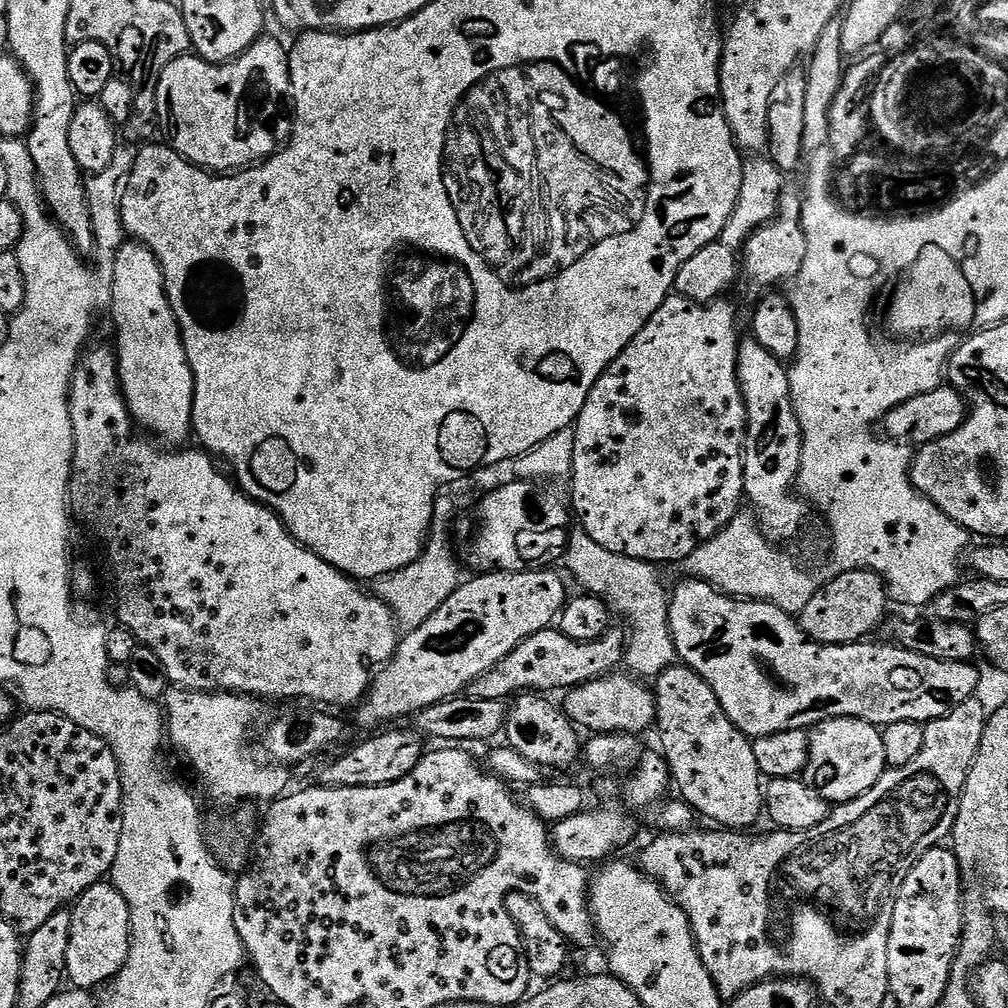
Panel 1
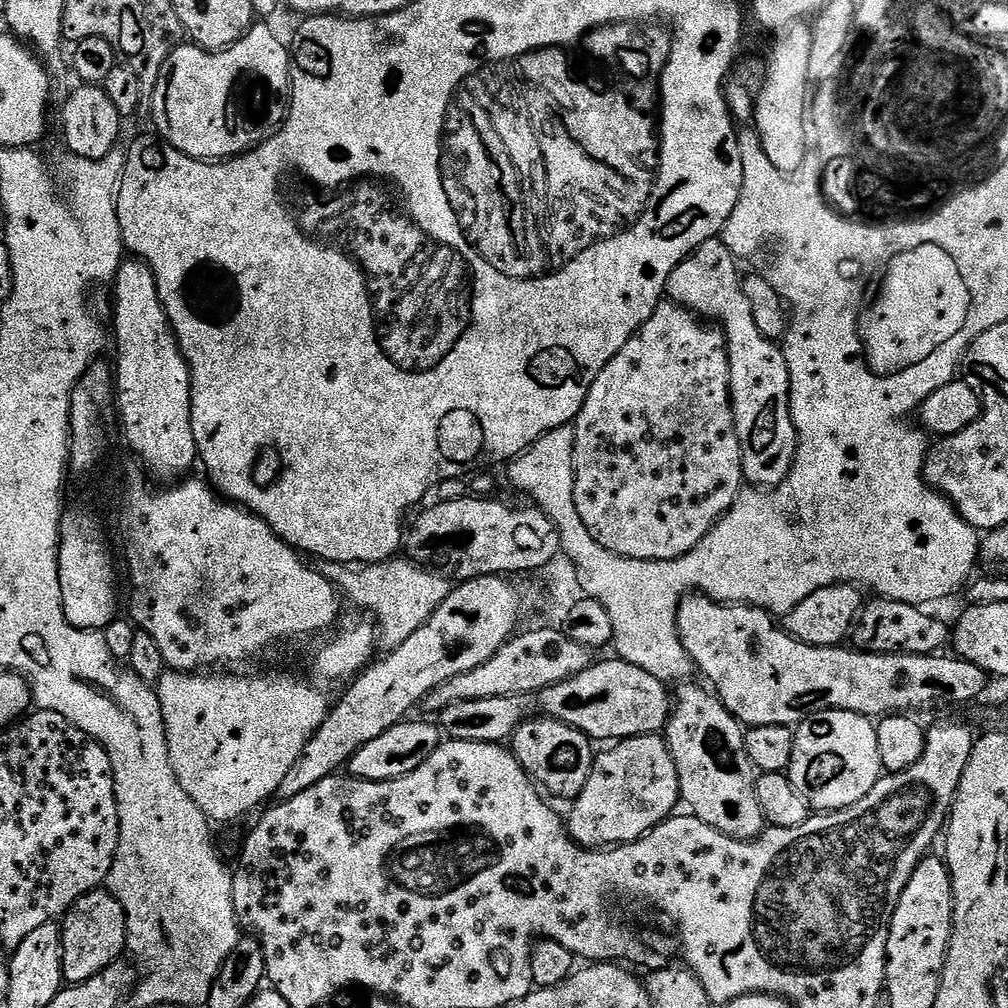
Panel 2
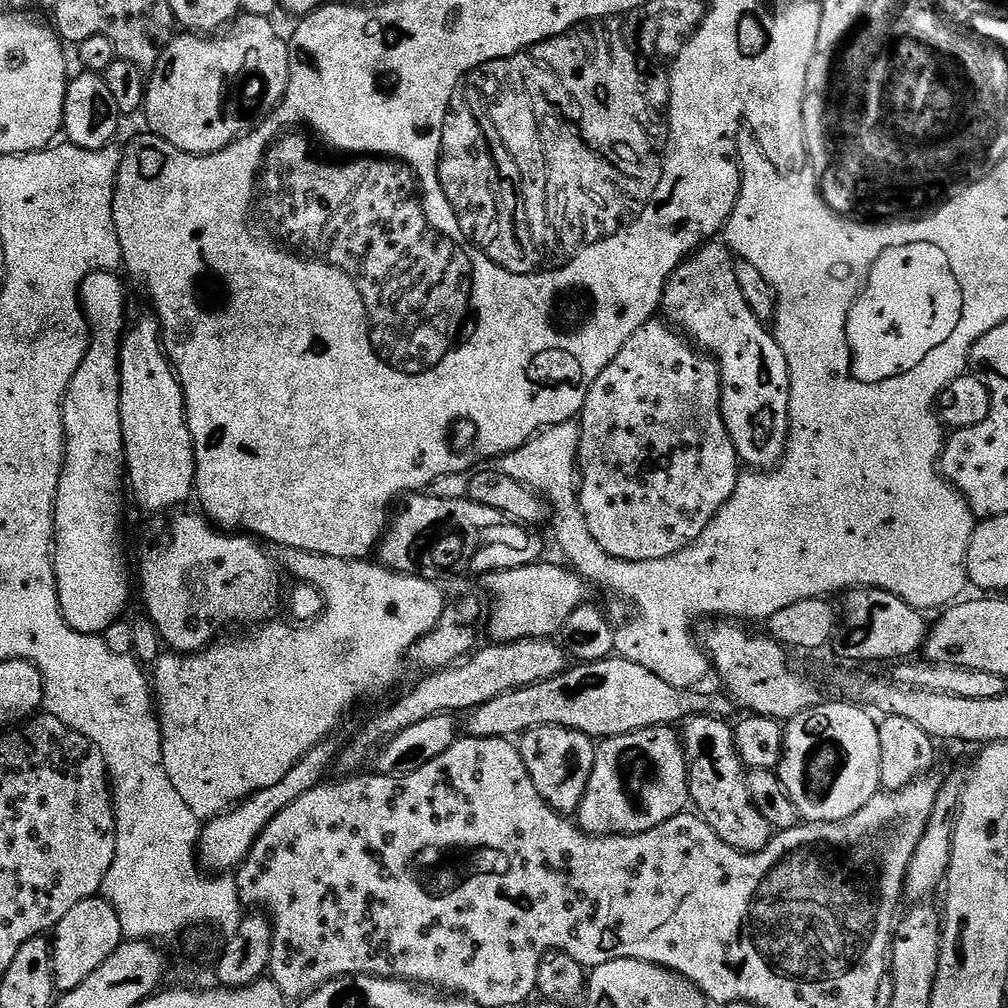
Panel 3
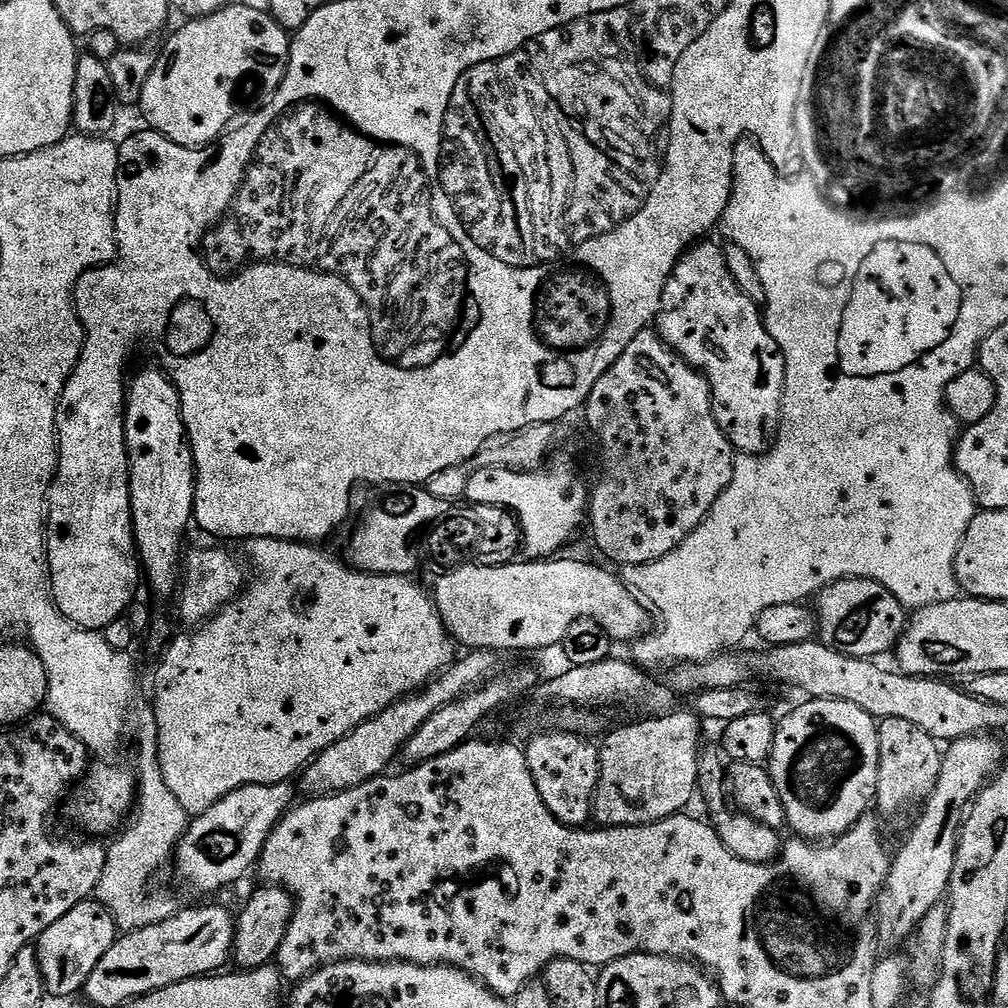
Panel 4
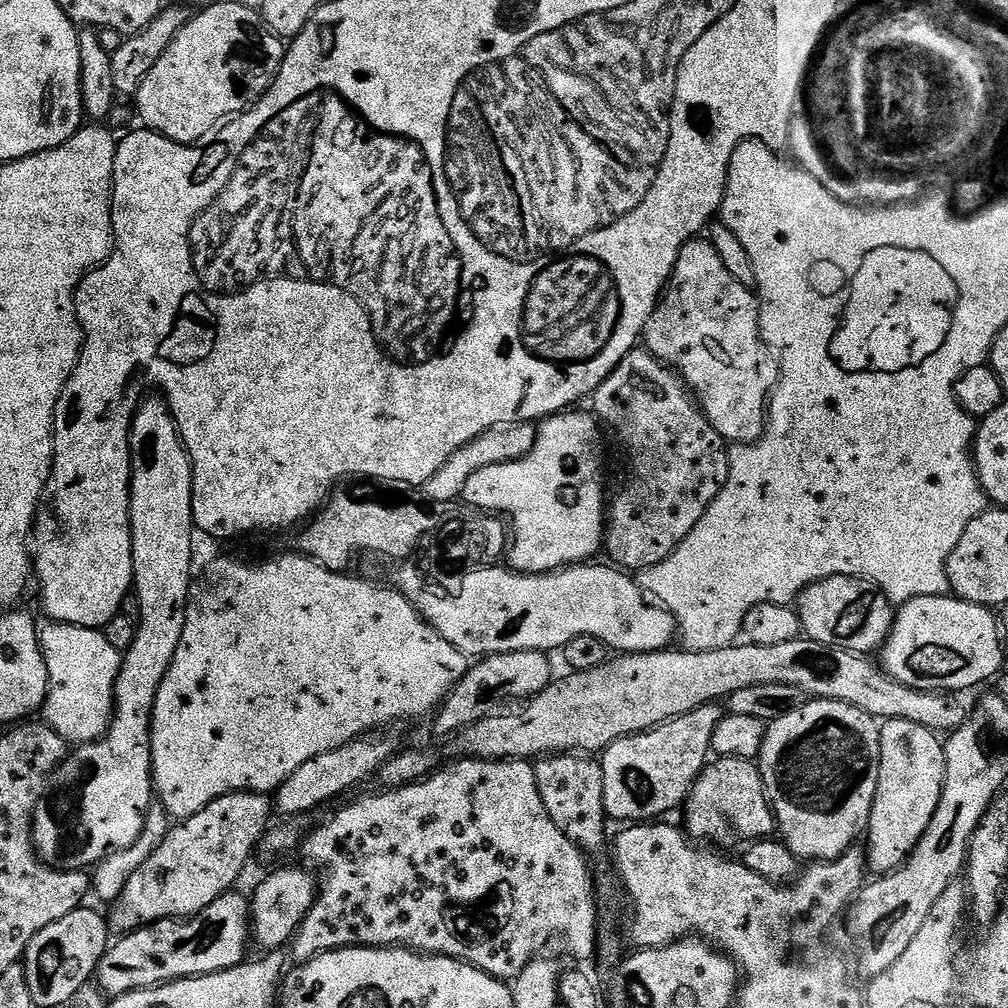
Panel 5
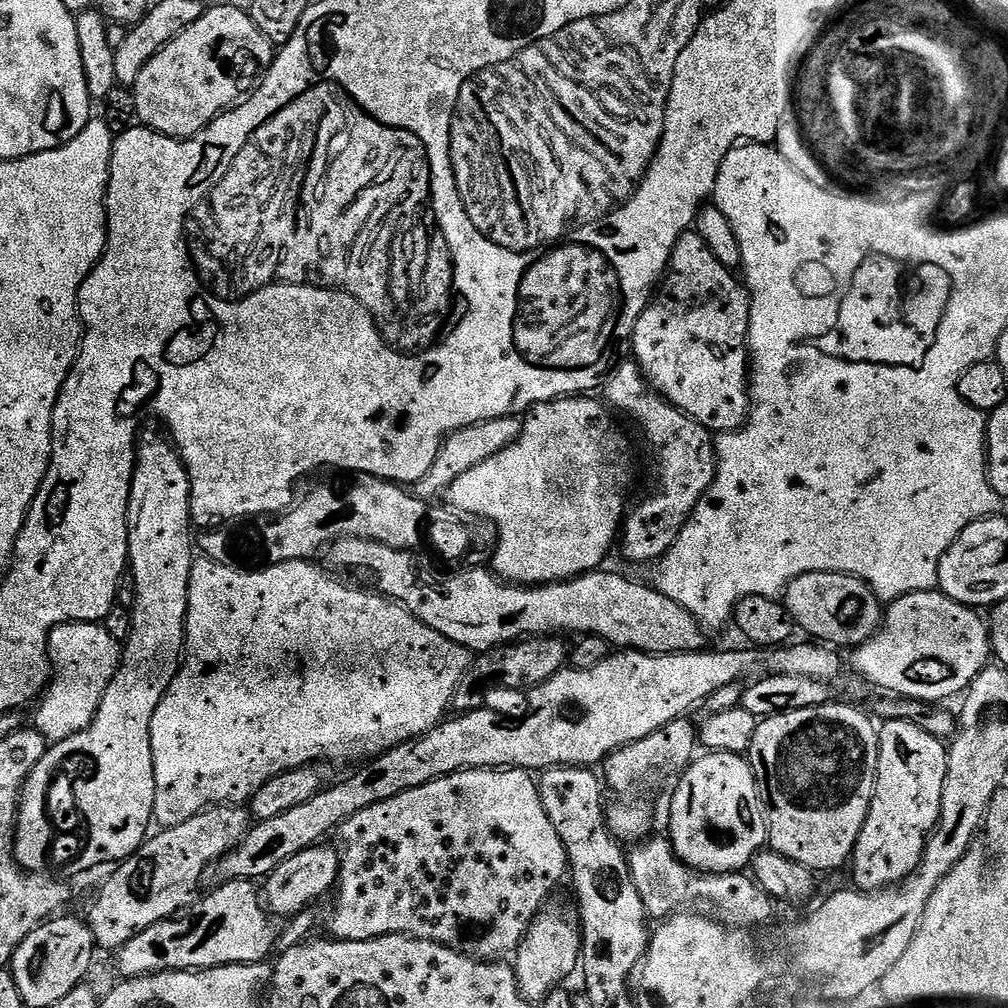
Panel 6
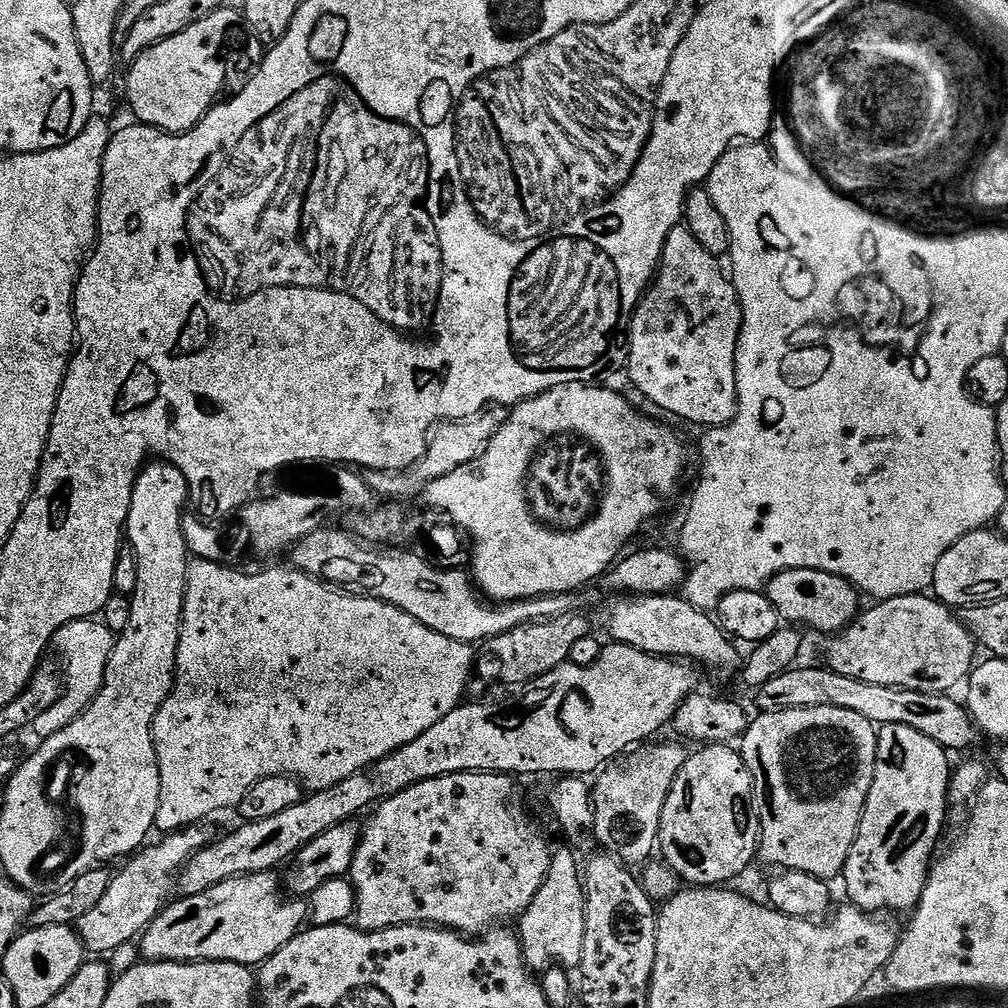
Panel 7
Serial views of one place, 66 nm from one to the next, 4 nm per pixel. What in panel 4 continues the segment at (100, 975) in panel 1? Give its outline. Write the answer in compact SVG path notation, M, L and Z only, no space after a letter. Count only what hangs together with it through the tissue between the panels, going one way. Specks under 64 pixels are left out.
M94 898L83 900L70 914L62 914L50 930L41 934L34 947L38 966L42 970L45 993L52 996L72 996L79 993L84 983L94 974L94 966L102 962L102 954L114 946L118 935L116 920L108 913L108 908Z

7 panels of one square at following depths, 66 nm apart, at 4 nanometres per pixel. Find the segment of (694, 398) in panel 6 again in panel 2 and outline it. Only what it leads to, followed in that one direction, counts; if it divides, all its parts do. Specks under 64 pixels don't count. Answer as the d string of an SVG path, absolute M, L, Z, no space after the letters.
M713 238L702 242L684 261L674 266L668 279L666 296L671 303L680 304L689 312L719 327L728 346L730 362L730 394L734 426L738 430L738 442L744 455L744 479L760 490L771 490L790 474L796 457L796 427L792 424L788 401L788 367L781 345L767 340L754 322L750 302L744 293L741 265L736 255L724 245L723 239Z

